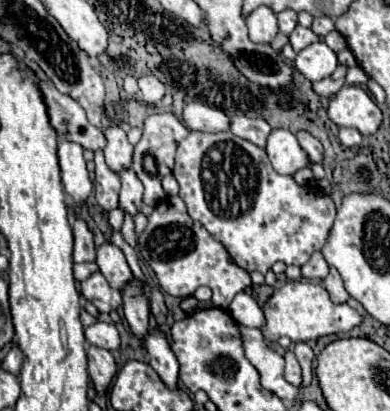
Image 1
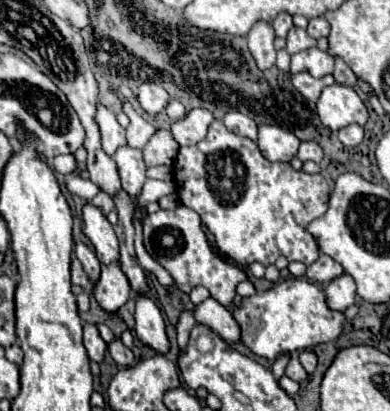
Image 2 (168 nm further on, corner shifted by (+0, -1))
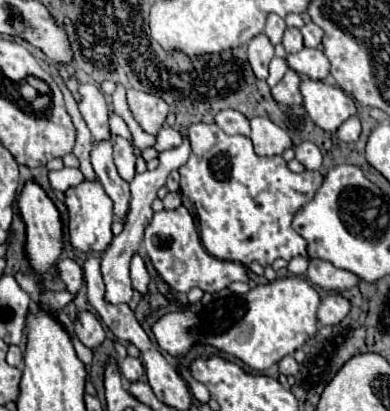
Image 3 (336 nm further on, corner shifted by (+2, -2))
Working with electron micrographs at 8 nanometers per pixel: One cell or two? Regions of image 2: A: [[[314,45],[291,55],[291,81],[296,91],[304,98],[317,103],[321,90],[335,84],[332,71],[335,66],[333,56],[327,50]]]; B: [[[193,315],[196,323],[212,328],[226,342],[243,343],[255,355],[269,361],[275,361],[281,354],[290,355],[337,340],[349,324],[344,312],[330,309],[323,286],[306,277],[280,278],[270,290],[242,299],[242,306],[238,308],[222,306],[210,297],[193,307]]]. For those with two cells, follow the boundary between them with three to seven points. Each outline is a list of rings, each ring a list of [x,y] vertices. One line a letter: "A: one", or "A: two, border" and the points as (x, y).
A: two, border (291, 75), (300, 71), (307, 71), (314, 77), (322, 77), (326, 74), (331, 75)
B: two, border (229, 307), (240, 328), (242, 342)

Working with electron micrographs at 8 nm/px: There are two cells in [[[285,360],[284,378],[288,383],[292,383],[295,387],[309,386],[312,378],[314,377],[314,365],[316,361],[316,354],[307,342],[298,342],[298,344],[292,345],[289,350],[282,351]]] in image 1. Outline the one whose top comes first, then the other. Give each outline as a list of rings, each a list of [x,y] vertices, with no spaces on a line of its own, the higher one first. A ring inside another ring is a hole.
[[[298,342],[292,345],[293,353],[297,357],[301,370],[303,370],[303,383],[301,386],[309,386],[312,378],[314,377],[314,365],[316,361],[316,354],[307,342]]]
[[[292,348],[289,350],[282,351],[285,360],[285,371],[284,378],[288,383],[292,383],[295,387],[300,388],[303,383],[303,370],[301,370],[299,362]]]

